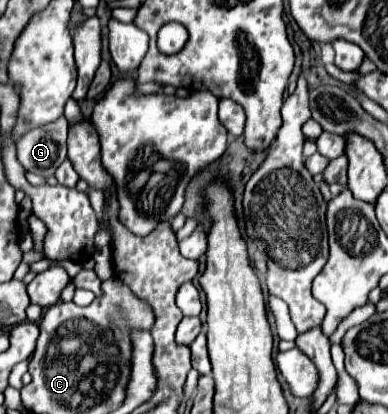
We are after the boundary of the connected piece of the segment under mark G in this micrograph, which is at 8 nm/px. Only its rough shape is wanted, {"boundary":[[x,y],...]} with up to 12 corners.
{"boundary":[[64,117],[16,143],[24,171],[50,177],[66,159]]}

